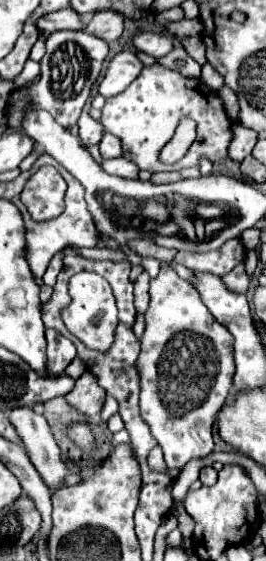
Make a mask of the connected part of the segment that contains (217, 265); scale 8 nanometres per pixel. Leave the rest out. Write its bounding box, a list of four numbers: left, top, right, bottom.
[175,240,243,276]

